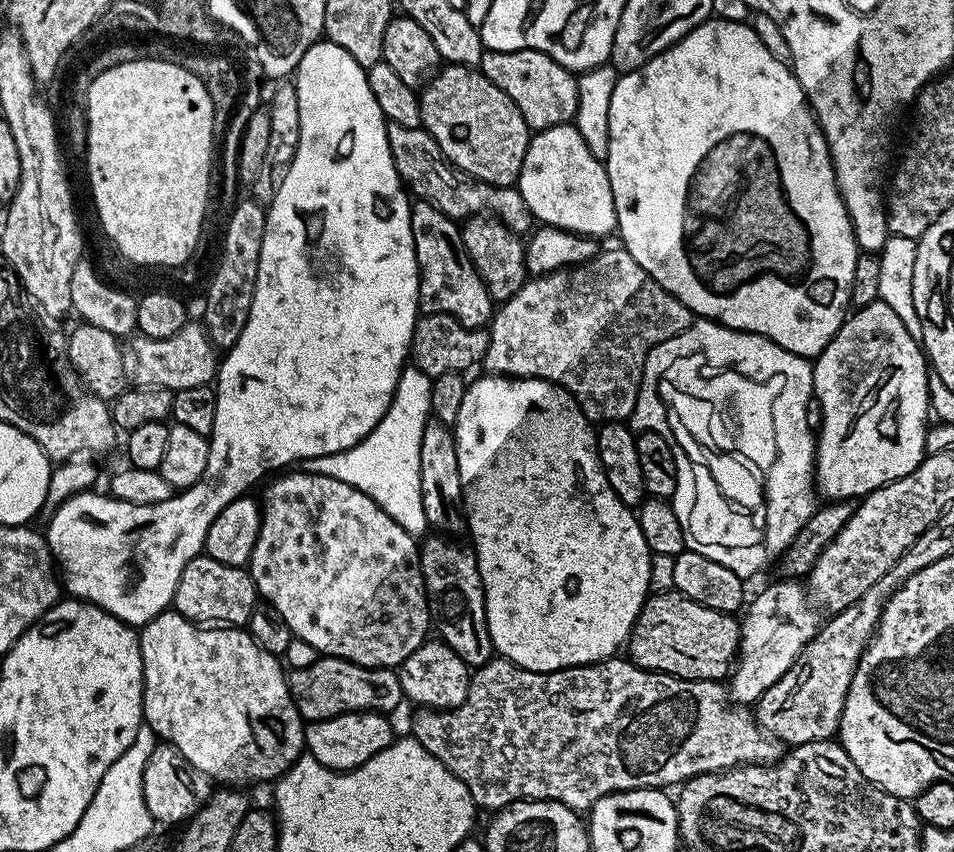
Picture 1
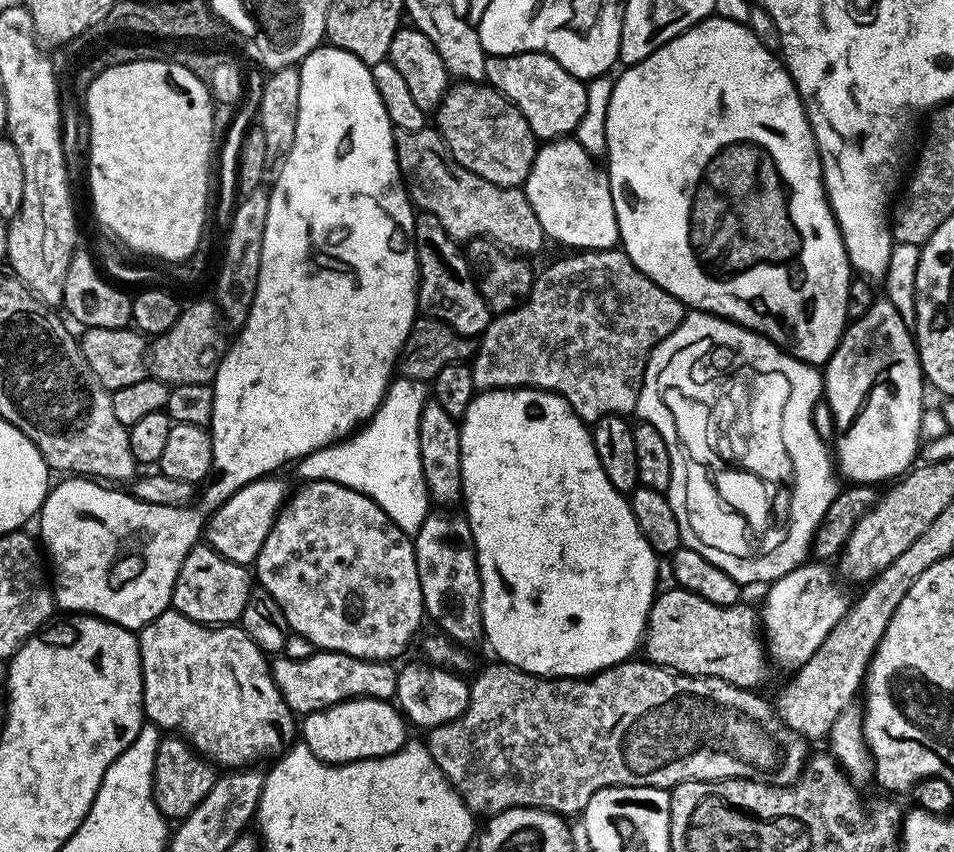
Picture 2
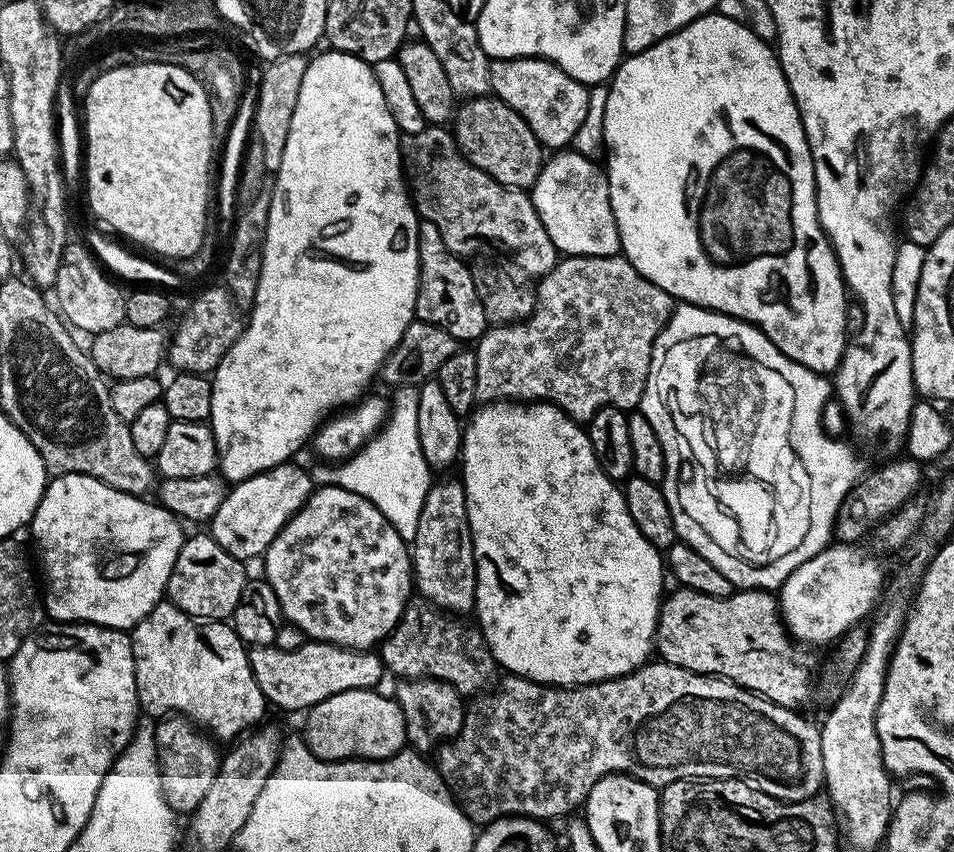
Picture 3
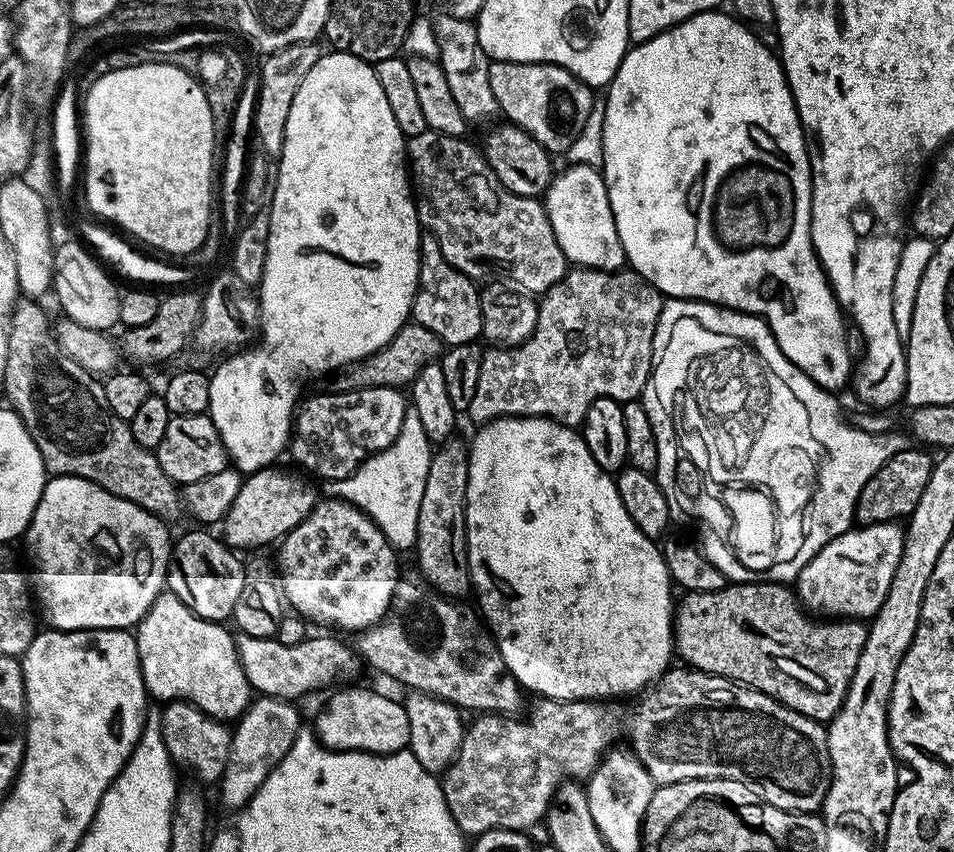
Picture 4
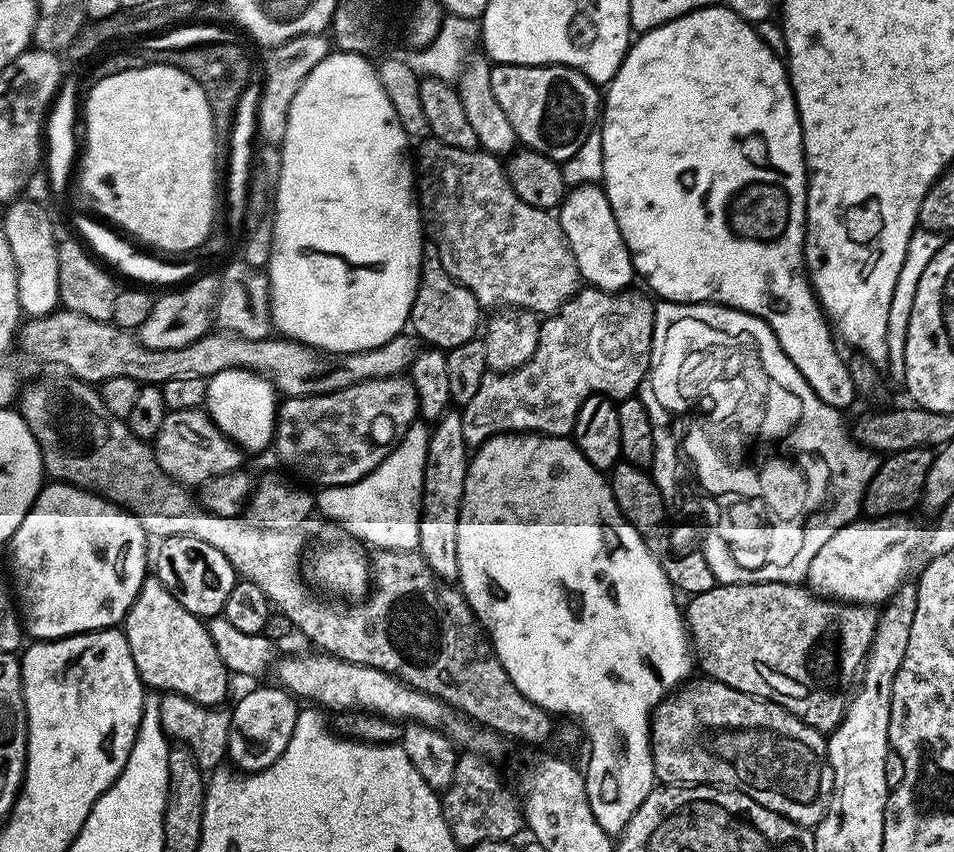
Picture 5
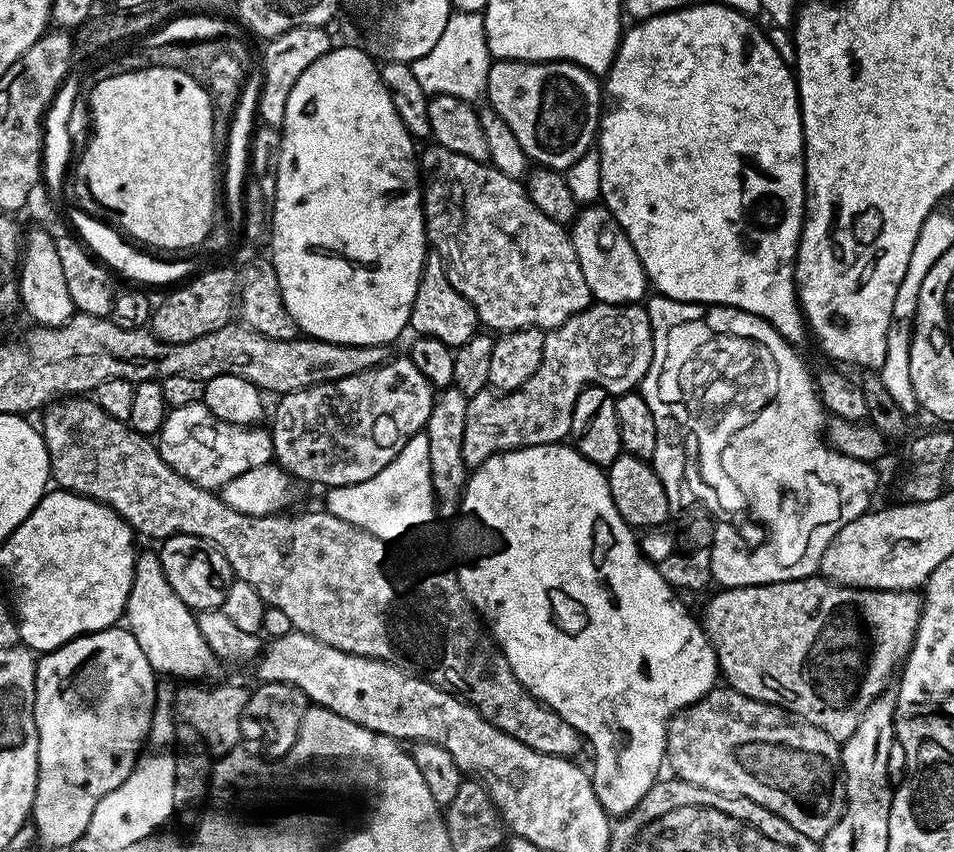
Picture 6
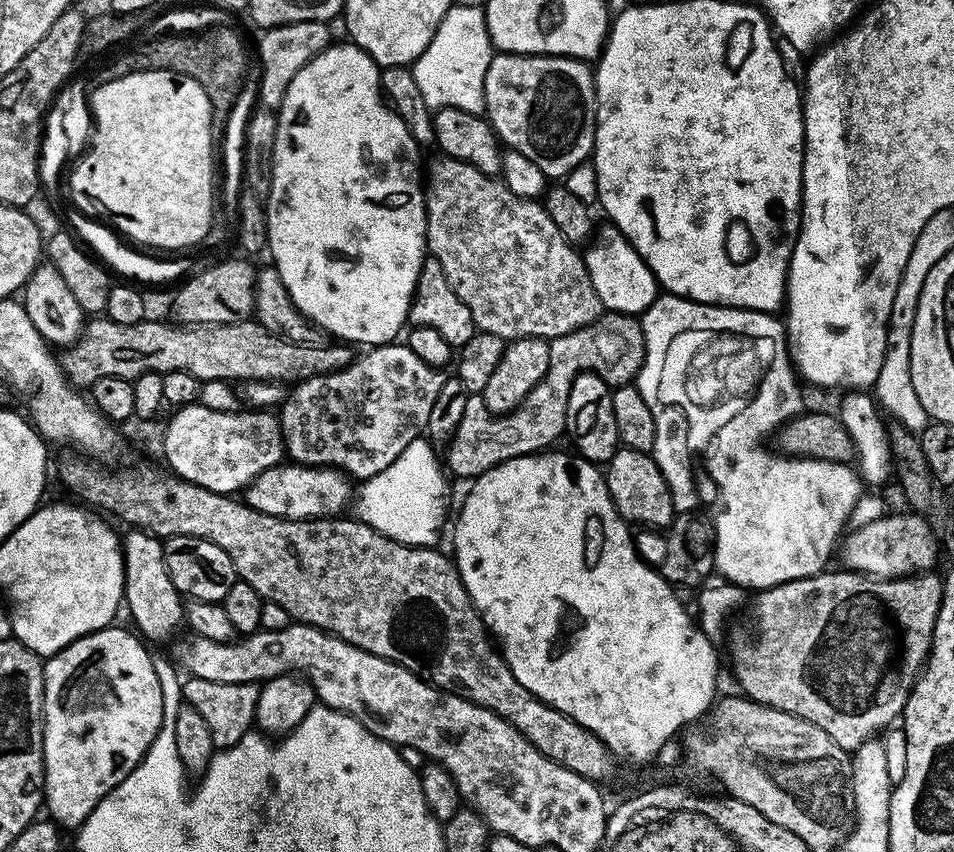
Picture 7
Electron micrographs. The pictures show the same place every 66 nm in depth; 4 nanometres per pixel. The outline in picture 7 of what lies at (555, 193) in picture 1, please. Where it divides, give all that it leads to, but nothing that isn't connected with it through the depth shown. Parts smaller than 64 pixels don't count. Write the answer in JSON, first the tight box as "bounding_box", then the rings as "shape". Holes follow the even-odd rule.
{"bounding_box":[582,222,656,317],"shape":[[[604,222],[601,228],[599,225],[582,255],[590,274],[590,282],[594,282],[594,290],[607,311],[639,317],[656,301],[656,275],[648,269],[646,262],[636,253],[632,243],[617,230],[615,224]]]}

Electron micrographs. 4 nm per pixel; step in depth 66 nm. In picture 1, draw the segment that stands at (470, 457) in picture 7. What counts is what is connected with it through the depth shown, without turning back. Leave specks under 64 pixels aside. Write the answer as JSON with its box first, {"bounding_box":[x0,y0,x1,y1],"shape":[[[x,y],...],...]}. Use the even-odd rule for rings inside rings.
{"bounding_box":[482,246,694,422],"shape":[[[616,246],[609,252],[597,251],[596,257],[586,261],[585,264],[578,264],[573,268],[562,268],[559,272],[548,272],[545,276],[525,280],[522,290],[518,290],[518,294],[514,294],[514,298],[503,301],[492,313],[490,327],[487,329],[488,349],[482,361],[482,368],[485,373],[494,376],[533,376],[536,380],[549,380],[552,384],[566,389],[576,399],[578,406],[584,411],[584,415],[588,417],[589,421],[624,422],[631,417],[636,405],[640,379],[644,373],[646,358],[650,354],[650,350],[654,350],[654,346],[682,334],[682,330],[689,328],[693,322],[694,313],[678,297],[670,294],[651,274],[642,270],[642,266],[638,266],[638,262],[634,262],[634,258],[623,246]]]}

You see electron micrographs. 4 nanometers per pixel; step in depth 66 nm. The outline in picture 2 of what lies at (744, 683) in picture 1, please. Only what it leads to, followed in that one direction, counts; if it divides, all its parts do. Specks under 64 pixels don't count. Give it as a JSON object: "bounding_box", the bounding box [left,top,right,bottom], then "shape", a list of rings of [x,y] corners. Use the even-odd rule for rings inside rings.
{"bounding_box":[758,562,850,670],"shape":[[[805,562],[767,585],[764,609],[761,607],[758,615],[762,625],[762,639],[773,665],[781,664],[789,670],[800,668],[807,660],[814,658],[814,650],[818,650],[818,646],[826,642],[826,634],[830,634],[830,630],[834,630],[834,626],[838,626],[838,622],[842,622],[842,618],[848,613],[850,596],[840,589],[841,581],[837,573],[833,569],[832,573],[828,567],[824,562]]]}

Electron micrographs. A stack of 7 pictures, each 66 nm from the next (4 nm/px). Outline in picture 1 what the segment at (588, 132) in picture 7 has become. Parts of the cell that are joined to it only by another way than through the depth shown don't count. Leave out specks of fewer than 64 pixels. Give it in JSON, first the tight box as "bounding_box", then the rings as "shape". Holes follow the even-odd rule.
{"bounding_box":[479,48,578,130],"shape":[[[523,48],[513,52],[489,52],[480,56],[479,71],[484,73],[498,90],[502,90],[518,106],[529,129],[539,130],[555,124],[567,124],[578,110],[577,77],[563,68],[554,58],[538,50]]]}

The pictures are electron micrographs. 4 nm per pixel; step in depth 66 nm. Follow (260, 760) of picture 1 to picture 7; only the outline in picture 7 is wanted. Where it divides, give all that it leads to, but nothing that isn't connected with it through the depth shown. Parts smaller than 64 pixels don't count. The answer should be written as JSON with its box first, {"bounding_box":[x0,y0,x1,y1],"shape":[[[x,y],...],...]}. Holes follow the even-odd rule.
{"bounding_box":[122,530,185,641],"shape":[[[132,530],[129,533],[129,536],[125,535],[122,540],[126,608],[132,611],[132,620],[140,627],[139,635],[145,641],[164,640],[176,627],[184,624],[185,601],[166,570],[161,537],[139,530]]]}

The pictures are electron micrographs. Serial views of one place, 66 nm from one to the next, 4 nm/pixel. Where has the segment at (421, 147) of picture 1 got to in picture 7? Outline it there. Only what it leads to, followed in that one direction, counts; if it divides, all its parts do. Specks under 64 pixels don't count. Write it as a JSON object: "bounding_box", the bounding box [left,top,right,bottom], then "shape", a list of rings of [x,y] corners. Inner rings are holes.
{"bounding_box":[423,154,605,342],"shape":[[[436,154],[436,157],[429,164],[427,161],[426,183],[423,185],[423,189],[424,209],[428,223],[427,251],[430,253],[431,259],[442,262],[442,271],[446,274],[446,282],[450,282],[450,290],[454,290],[454,294],[458,294],[458,298],[462,298],[462,302],[466,302],[466,310],[470,310],[472,321],[476,323],[479,331],[498,334],[505,342],[529,338],[539,338],[551,342],[558,336],[565,336],[568,332],[573,332],[575,328],[581,328],[590,322],[594,322],[605,311],[604,304],[594,290],[594,282],[590,282],[590,274],[584,265],[583,255],[573,245],[569,244],[568,239],[558,230],[558,226],[554,226],[554,222],[543,203],[535,200],[524,200],[521,196],[513,194],[506,187],[503,179],[482,174],[482,170],[478,170],[458,158],[450,158],[443,154]]]}

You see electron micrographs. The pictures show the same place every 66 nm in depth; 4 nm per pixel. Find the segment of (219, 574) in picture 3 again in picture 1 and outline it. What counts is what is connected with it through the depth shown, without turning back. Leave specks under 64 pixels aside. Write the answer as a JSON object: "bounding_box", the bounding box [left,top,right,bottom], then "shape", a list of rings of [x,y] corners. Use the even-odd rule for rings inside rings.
{"bounding_box":[174,554,257,626],"shape":[[[201,554],[188,563],[186,570],[182,570],[182,578],[178,578],[176,587],[174,608],[187,620],[201,626],[244,626],[257,603],[256,583],[244,568],[226,566]]]}

